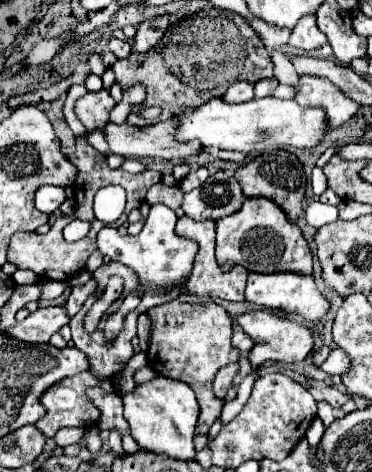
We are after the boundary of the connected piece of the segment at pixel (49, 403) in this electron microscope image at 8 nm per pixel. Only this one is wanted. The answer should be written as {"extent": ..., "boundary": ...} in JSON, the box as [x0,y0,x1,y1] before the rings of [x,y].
{"extent":[35,372,99,438],"boundary":[[[81,372],[51,386],[41,398],[47,408],[47,416],[43,416],[35,426],[47,438],[55,436],[55,432],[63,426],[95,426],[99,420],[99,410],[85,398],[85,388],[89,386],[99,386],[99,380],[95,380],[89,372]]]}

